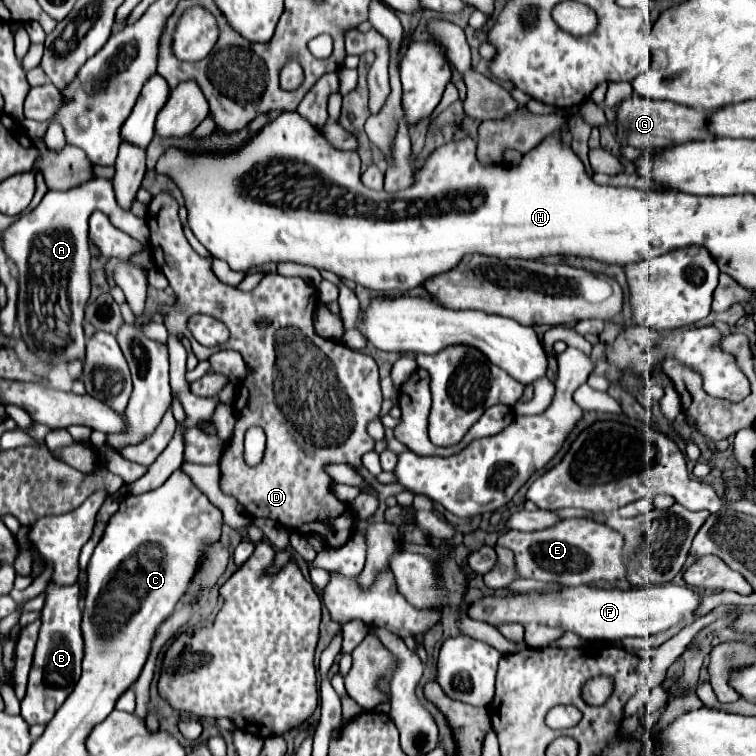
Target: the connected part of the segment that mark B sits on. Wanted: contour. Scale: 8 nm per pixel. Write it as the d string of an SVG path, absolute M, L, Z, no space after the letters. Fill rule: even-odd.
M48 583L46 601L42 607L42 627L34 653L34 663L30 669L30 681L24 699L20 701L22 717L26 723L48 723L64 699L72 693L76 681L82 673L84 657L84 637L80 629L80 609L78 609L78 585L56 585Z

